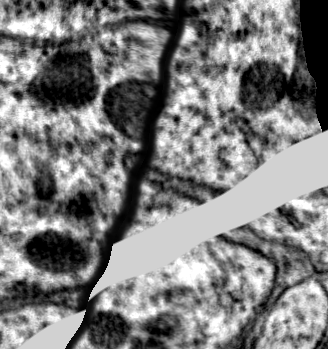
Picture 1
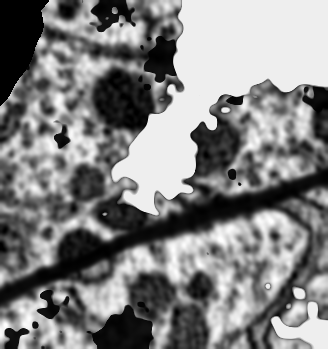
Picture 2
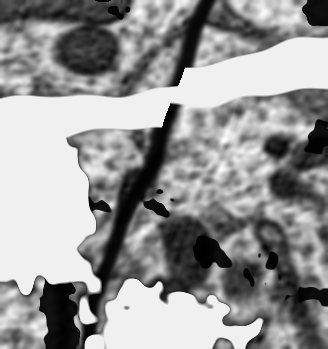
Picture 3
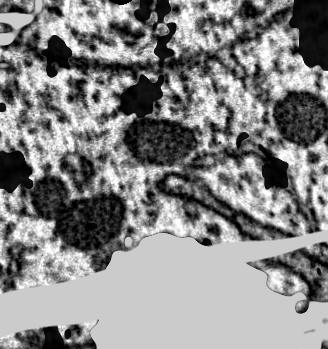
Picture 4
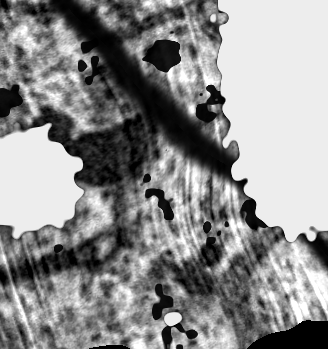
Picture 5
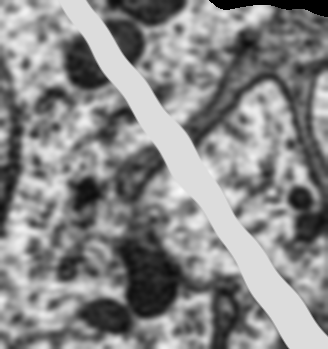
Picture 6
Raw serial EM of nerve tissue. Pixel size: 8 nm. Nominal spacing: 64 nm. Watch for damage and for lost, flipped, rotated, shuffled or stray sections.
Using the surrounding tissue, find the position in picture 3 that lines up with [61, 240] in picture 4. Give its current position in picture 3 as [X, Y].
[208, 279]

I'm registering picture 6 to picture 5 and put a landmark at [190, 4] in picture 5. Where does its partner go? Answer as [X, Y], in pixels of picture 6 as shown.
[14, 117]

